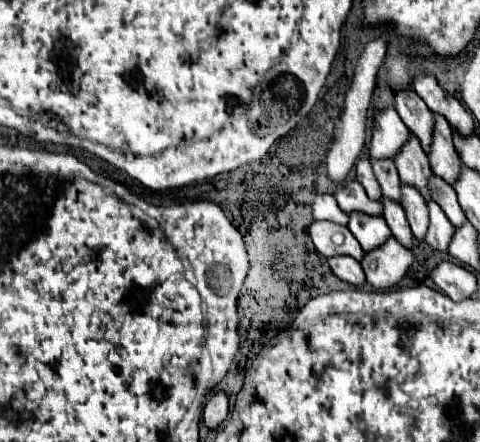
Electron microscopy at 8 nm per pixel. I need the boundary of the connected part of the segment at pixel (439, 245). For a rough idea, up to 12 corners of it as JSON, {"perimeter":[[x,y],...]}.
{"perimeter":[[428,201],[430,225],[424,241],[446,251],[454,225],[434,201]]}

